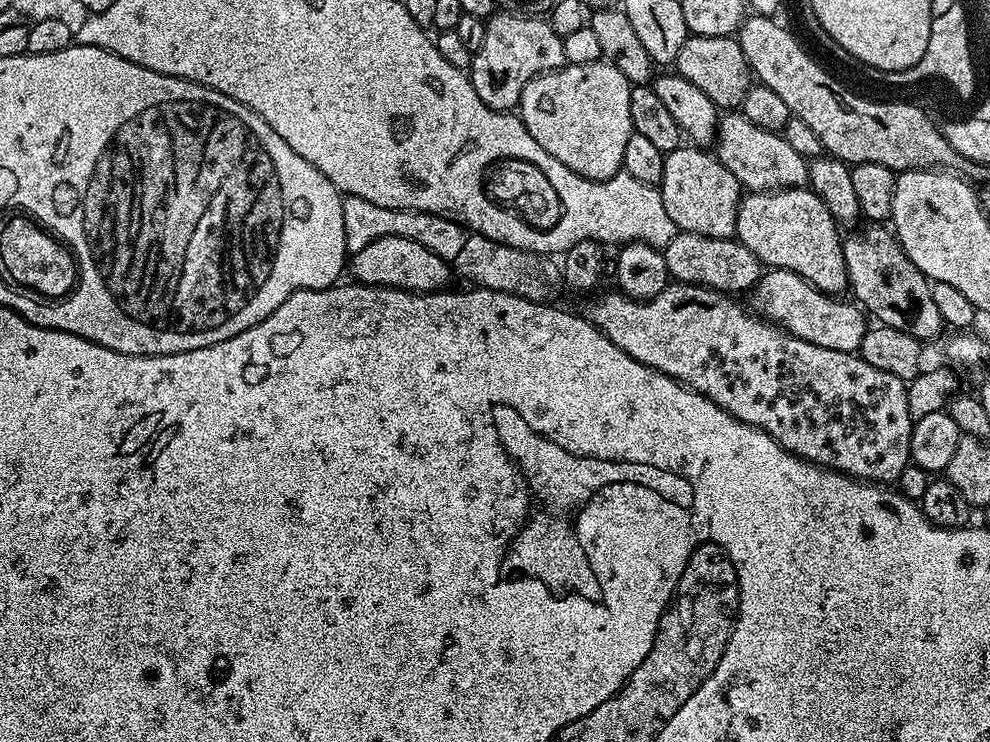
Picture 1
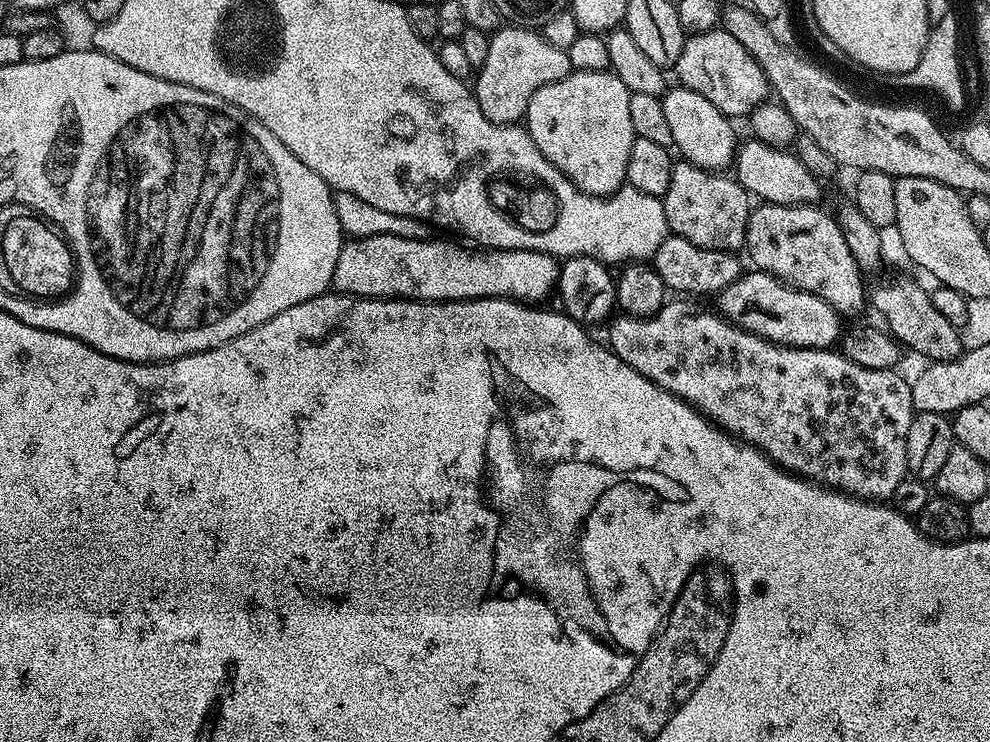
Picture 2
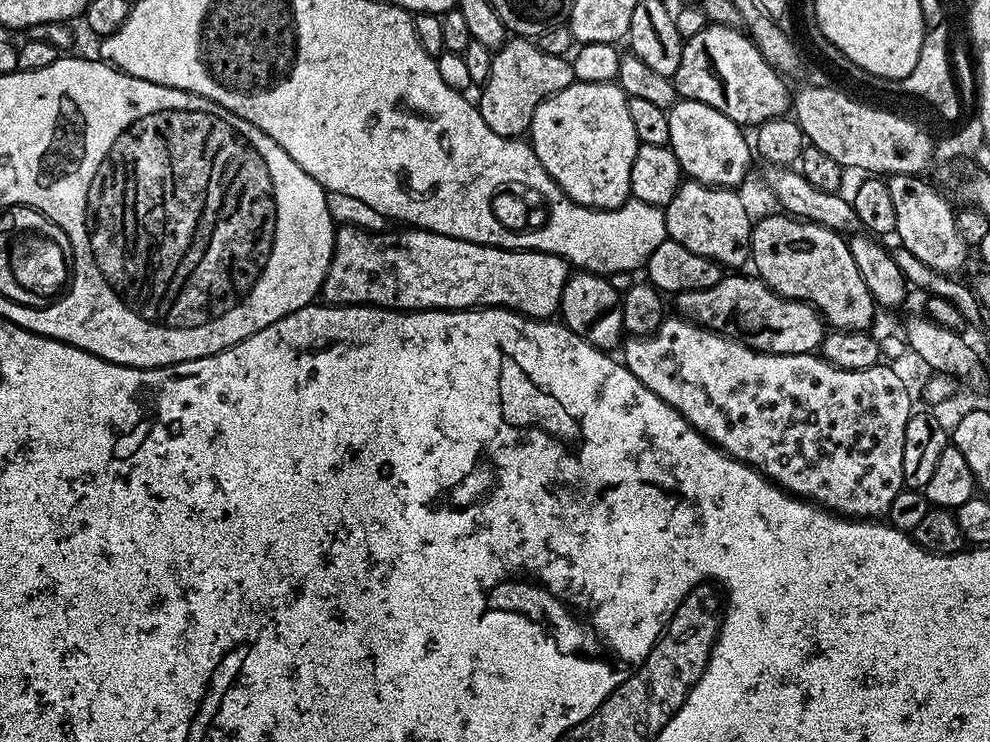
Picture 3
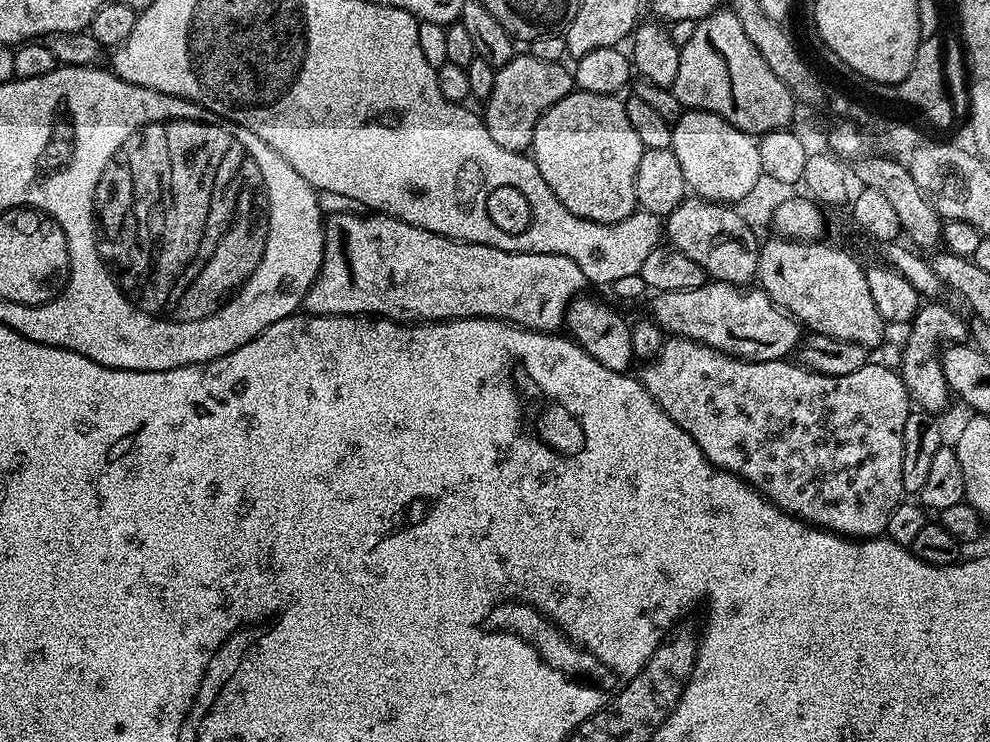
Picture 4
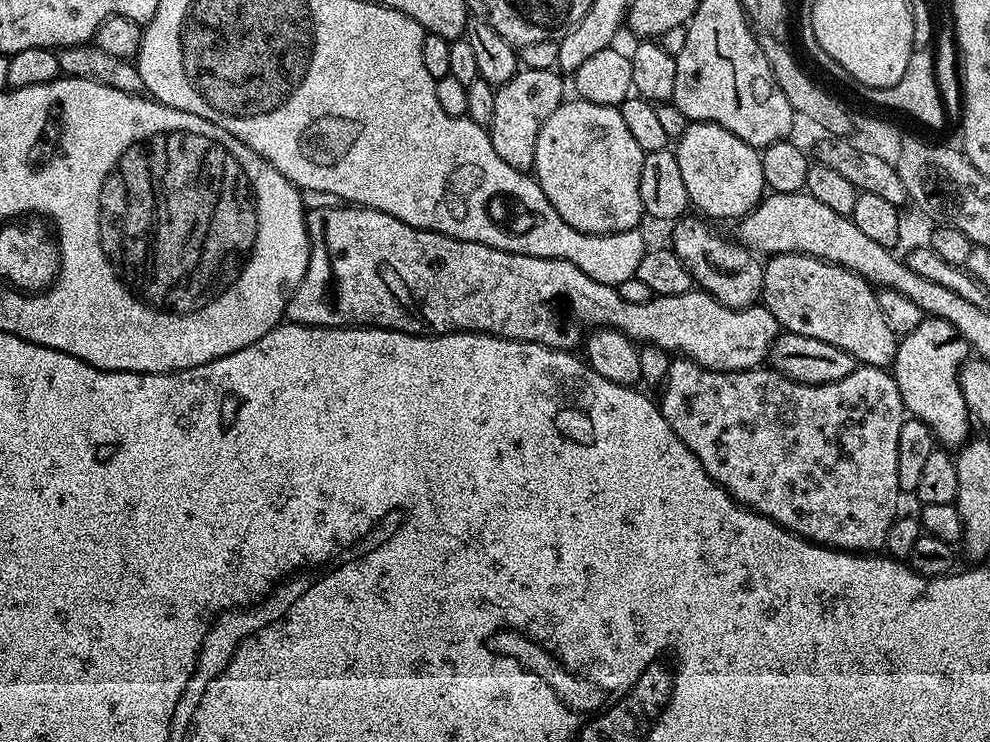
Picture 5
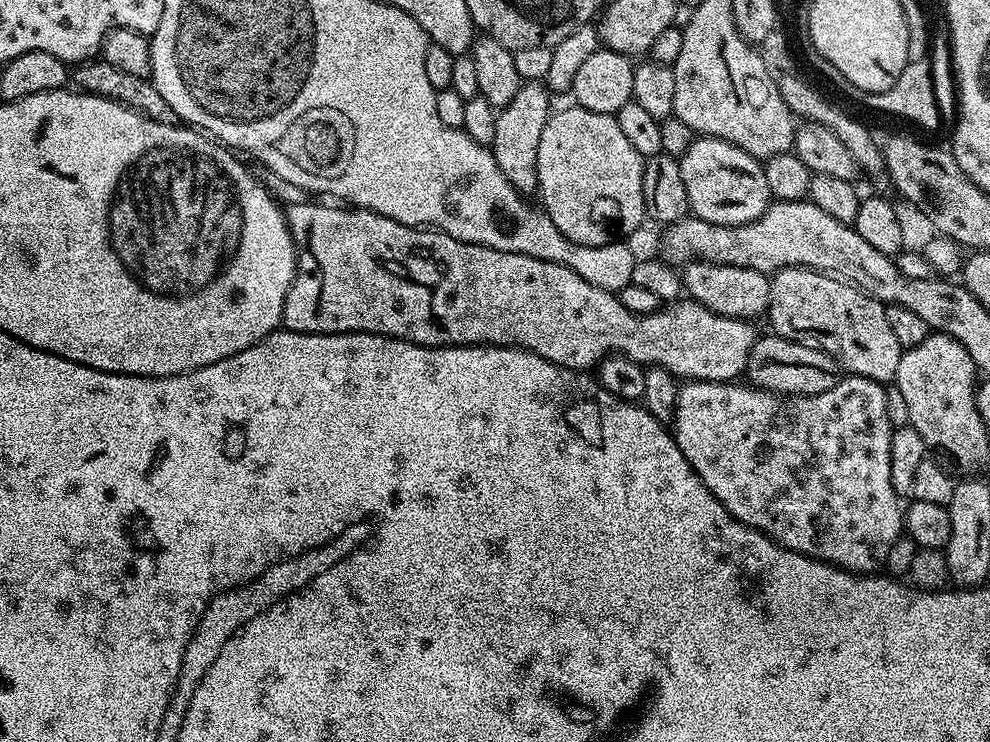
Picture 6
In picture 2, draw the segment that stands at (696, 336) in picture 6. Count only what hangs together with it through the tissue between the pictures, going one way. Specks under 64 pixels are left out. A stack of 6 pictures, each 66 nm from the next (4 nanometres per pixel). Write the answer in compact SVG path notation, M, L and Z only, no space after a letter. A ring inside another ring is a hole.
M396 236L345 239L338 254L338 266L334 266L332 288L348 296L369 296L375 300L481 300L487 296L503 296L506 300L544 302L557 287L560 278L557 257L521 248L513 252L459 248L456 244L434 239L415 240ZM745 271L715 297L715 307L724 319L746 329L750 334L787 348L831 349L835 345L832 343L841 339L842 318L834 306L830 306L830 302L822 302L822 298L806 290L791 288L768 272L751 271Z

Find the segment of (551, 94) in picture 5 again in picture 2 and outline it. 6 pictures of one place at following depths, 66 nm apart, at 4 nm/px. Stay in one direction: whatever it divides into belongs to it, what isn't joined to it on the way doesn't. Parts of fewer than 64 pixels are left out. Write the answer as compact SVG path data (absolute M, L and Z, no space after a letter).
M501 26L488 37L490 50L486 50L486 62L475 73L474 91L478 106L482 106L482 114L490 118L495 124L520 124L528 115L530 98L534 98L536 91L555 80L569 76L574 70L570 66L568 50L558 50L546 42L546 38L534 28L521 28L519 26Z

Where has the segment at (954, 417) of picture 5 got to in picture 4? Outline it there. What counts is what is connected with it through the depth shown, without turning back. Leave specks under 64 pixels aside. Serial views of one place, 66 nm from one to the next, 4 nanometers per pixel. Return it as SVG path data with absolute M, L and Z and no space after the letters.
M938 302L921 303L918 314L912 319L907 329L908 341L904 344L904 357L898 363L898 371L904 378L904 384L908 387L909 397L916 400L921 409L933 414L940 414L940 411L950 401L948 383L940 365L940 354L942 346L950 344L963 344L969 339L968 326L965 317L960 317L952 308Z

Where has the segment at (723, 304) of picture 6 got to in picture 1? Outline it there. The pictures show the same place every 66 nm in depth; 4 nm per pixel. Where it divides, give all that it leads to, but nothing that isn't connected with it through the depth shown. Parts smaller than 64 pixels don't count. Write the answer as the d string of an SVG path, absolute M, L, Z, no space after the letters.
M681 146L667 153L658 187L662 206L666 206L677 230L706 238L735 237L742 187L716 154L700 146Z

